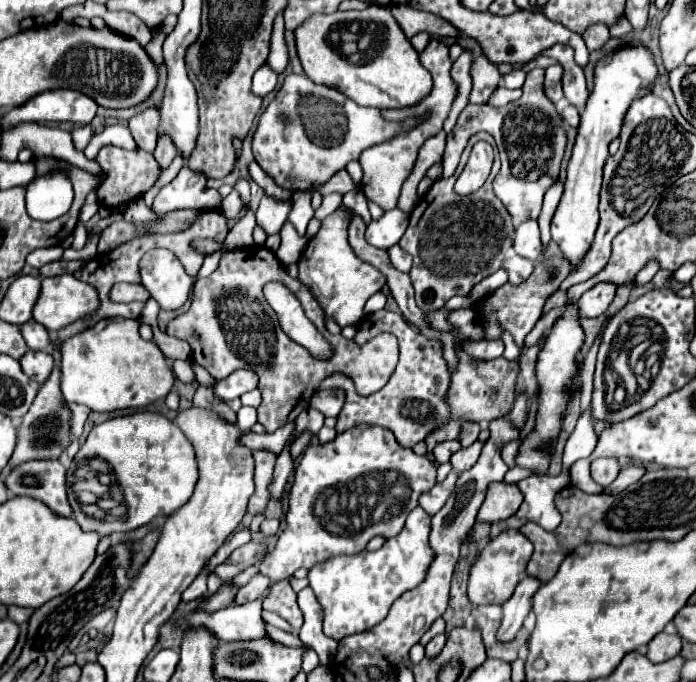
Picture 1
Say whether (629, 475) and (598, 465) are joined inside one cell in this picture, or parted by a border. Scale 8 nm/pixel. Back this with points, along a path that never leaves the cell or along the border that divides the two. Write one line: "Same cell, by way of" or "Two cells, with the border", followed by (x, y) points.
Two cells, with the border (603, 488), (606, 488), (608, 485), (611, 485), (616, 480), (616, 477), (619, 475), (621, 466), (623, 464)

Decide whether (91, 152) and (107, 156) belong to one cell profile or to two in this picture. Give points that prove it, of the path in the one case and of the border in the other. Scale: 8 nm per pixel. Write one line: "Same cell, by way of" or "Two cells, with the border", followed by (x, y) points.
Two cells, with the border (94, 161), (98, 151), (106, 145), (115, 145), (116, 147), (129, 150), (135, 149), (137, 146)

